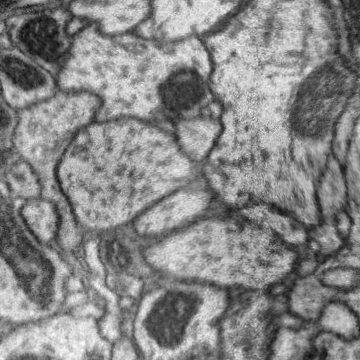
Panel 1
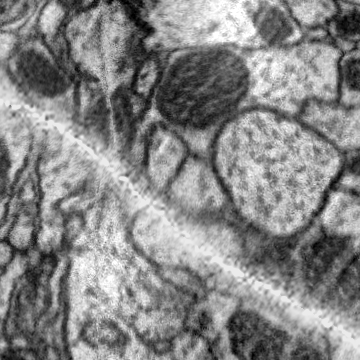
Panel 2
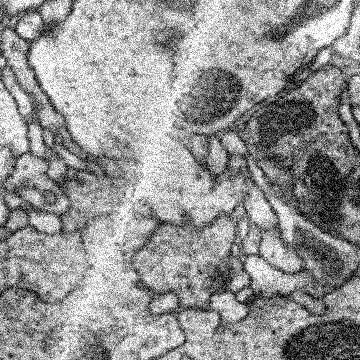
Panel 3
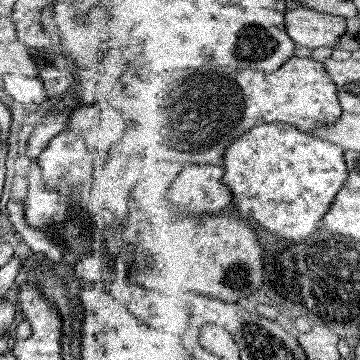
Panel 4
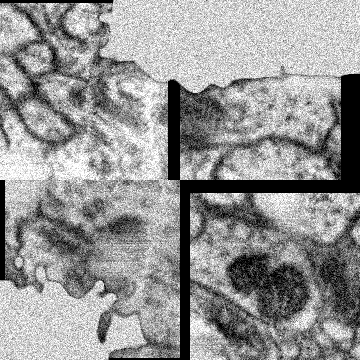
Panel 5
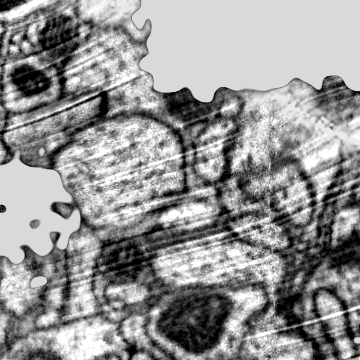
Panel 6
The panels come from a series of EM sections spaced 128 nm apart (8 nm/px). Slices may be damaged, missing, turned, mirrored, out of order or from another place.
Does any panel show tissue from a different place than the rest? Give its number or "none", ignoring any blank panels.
3

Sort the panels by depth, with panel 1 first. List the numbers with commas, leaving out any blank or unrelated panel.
1, 6, 2, 4, 5

